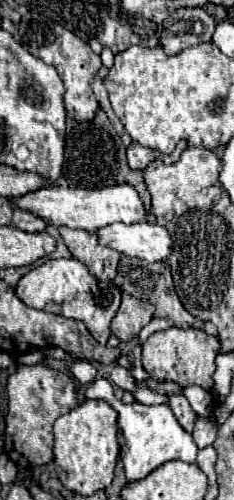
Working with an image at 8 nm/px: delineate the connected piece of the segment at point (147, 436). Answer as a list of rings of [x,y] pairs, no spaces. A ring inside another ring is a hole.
[[[97,379],[95,383],[91,383],[85,391],[85,399],[105,399],[119,411],[119,427],[121,427],[123,439],[125,439],[125,449],[123,449],[121,461],[125,465],[127,481],[143,479],[145,475],[149,475],[159,465],[163,465],[167,461],[173,461],[173,459],[195,463],[195,457],[197,457],[199,449],[195,445],[191,433],[187,433],[177,423],[177,419],[175,419],[175,415],[173,415],[173,411],[167,403],[143,405],[143,403],[135,401],[131,405],[123,405],[115,397],[112,384],[106,379]]]

